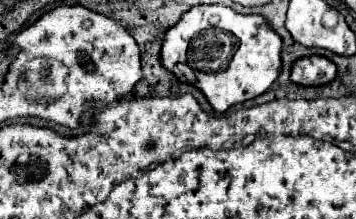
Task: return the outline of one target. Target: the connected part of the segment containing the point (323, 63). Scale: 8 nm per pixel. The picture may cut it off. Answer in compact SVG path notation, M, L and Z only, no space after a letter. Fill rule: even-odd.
M303 56L291 68L291 82L299 86L325 86L337 76L337 66L325 56Z

